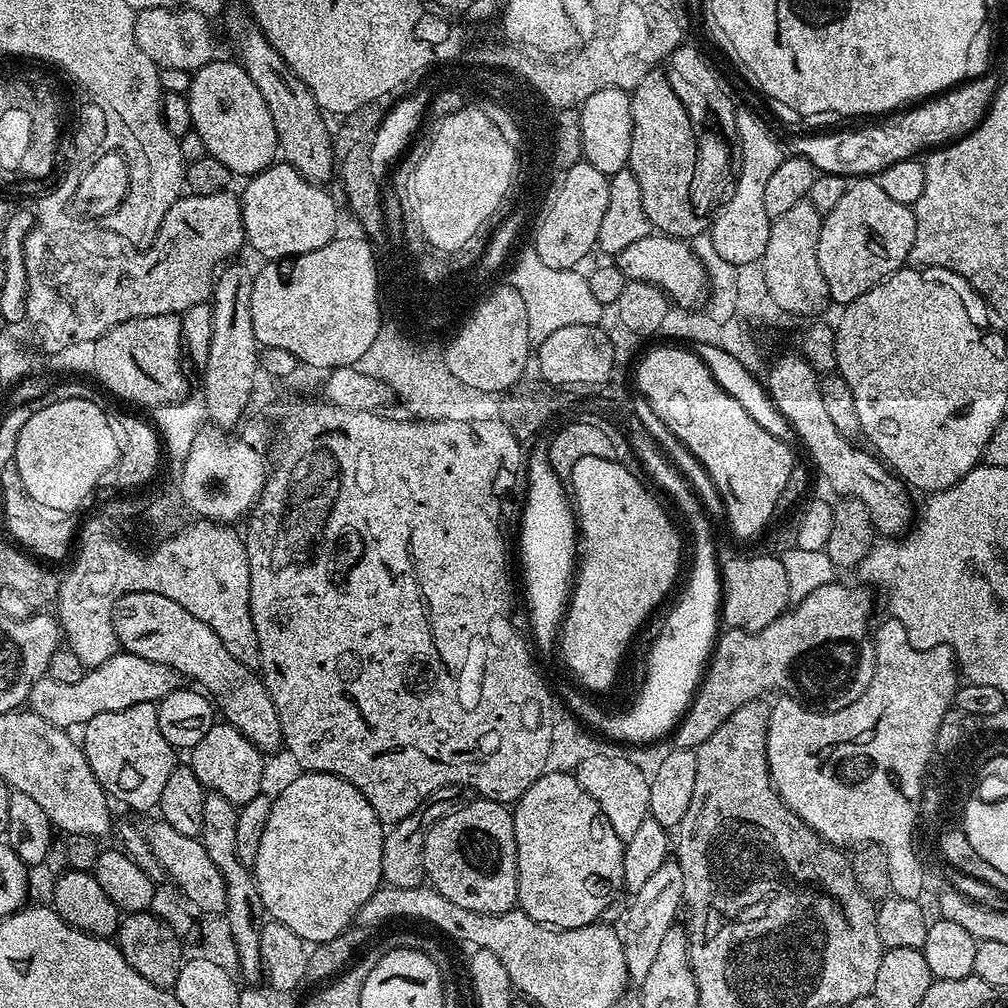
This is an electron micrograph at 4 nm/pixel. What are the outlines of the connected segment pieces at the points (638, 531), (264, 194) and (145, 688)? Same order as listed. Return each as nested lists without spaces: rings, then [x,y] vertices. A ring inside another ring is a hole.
[[[581,458],[574,466],[574,474],[570,481],[570,496],[574,501],[574,512],[578,517],[578,532],[582,537],[582,551],[578,556],[578,571],[574,576],[574,587],[570,592],[570,599],[566,605],[566,611],[562,621],[562,627],[558,633],[558,648],[564,651],[564,660],[568,668],[585,684],[583,687],[589,693],[604,692],[616,680],[620,672],[620,663],[624,660],[624,651],[632,640],[632,635],[644,624],[644,619],[661,603],[665,603],[668,591],[672,589],[680,568],[680,536],[676,533],[674,520],[662,512],[662,507],[655,501],[653,493],[644,489],[641,477],[629,472],[623,465],[614,461],[606,461],[604,458]]]
[[[274,162],[247,181],[239,193],[247,247],[268,262],[279,262],[318,250],[337,239],[336,204],[327,187],[314,184],[287,162]]]
[[[117,652],[98,667],[85,671],[78,683],[57,682],[44,677],[31,687],[27,705],[29,709],[46,718],[46,722],[65,730],[83,727],[97,714],[122,710],[138,704],[157,703],[166,694],[181,685],[180,674],[168,664],[150,662],[125,652]]]

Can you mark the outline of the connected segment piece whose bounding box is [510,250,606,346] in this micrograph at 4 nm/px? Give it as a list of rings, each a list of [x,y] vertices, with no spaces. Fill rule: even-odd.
[[[528,250],[517,258],[510,283],[514,290],[518,290],[518,294],[522,294],[528,334],[536,346],[550,338],[554,330],[562,330],[562,326],[599,325],[606,312],[605,305],[600,304],[591,293],[590,282],[583,271],[580,273],[576,268],[553,270],[551,266],[546,266],[546,262],[542,262],[542,258],[538,258],[535,250]]]

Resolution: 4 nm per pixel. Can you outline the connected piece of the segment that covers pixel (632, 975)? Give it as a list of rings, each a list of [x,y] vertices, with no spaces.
[[[667,860],[640,888],[635,889],[634,898],[631,897],[622,922],[627,972],[629,979],[635,985],[640,986],[645,976],[650,974],[651,965],[655,961],[655,956],[658,955],[663,939],[675,925],[676,914],[683,905],[684,888],[680,864],[675,860]]]

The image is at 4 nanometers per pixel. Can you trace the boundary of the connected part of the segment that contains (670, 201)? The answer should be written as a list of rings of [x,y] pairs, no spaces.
[[[669,60],[662,64],[662,76],[647,74],[631,89],[632,97],[632,137],[630,138],[630,158],[628,167],[632,169],[634,178],[638,178],[638,186],[642,190],[642,210],[646,210],[646,218],[650,218],[653,229],[665,236],[675,237],[685,242],[691,241],[693,236],[709,231],[713,216],[702,216],[696,212],[694,202],[682,202],[670,190],[670,174],[668,174],[668,116],[674,104],[674,80],[666,75]]]

